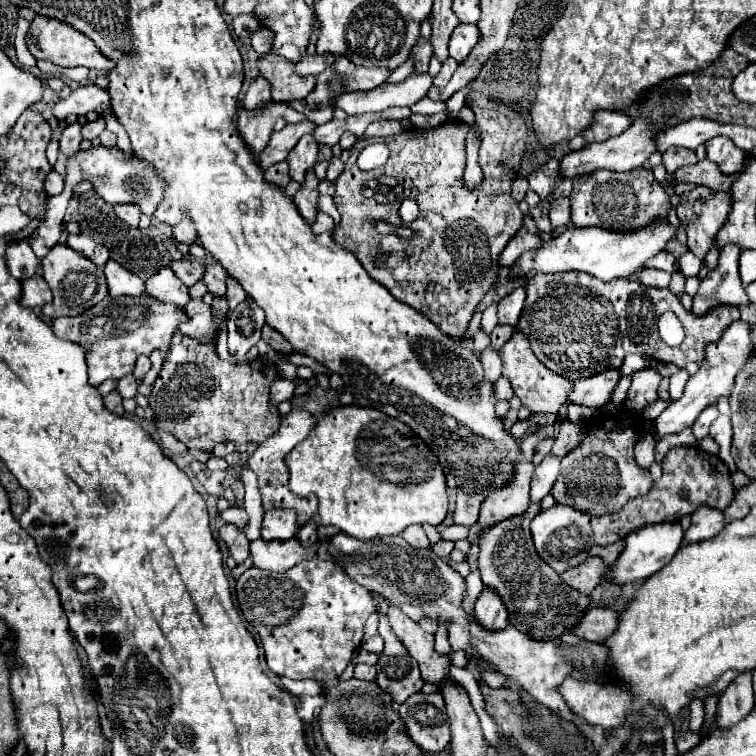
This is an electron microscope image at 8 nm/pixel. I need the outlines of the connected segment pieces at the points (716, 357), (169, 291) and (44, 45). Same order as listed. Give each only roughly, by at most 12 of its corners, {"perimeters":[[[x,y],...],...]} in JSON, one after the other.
{"perimeters":[[[732,321],[704,349],[684,395],[656,417],[656,437],[678,433],[730,395],[752,341]],[[168,267],[146,279],[144,295],[174,305],[190,301],[188,287]],[[36,15],[26,33],[36,59],[110,71],[114,61],[82,31]]]}

